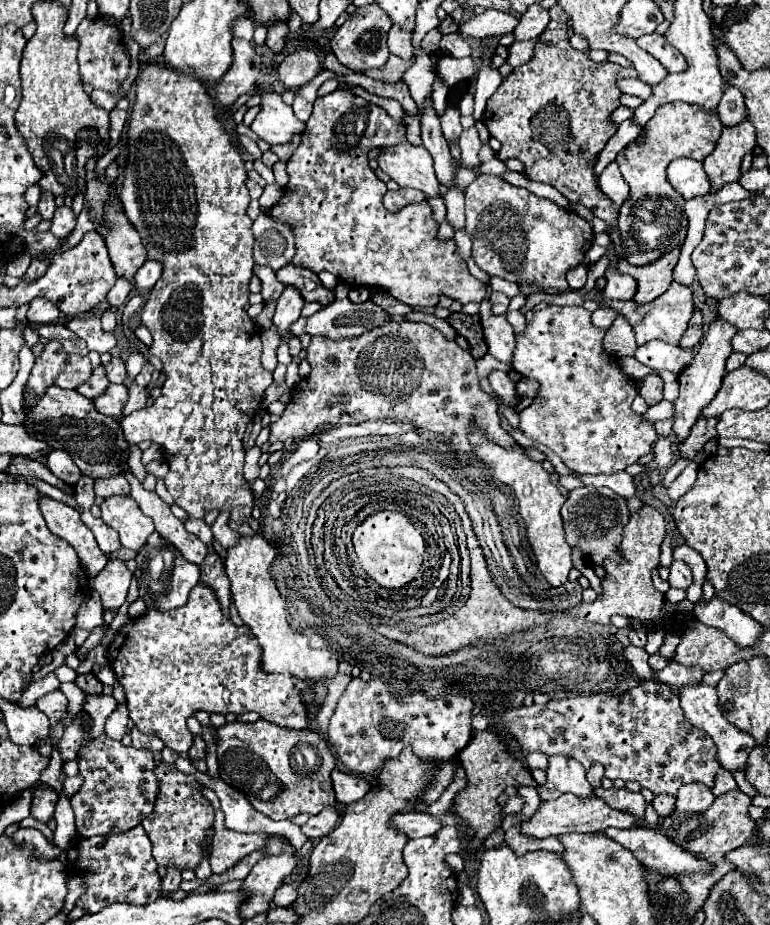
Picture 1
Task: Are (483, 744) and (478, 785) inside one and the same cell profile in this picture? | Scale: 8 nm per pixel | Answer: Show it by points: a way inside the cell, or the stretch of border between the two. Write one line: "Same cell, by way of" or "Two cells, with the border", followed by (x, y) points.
Same cell, by way of (478, 765)

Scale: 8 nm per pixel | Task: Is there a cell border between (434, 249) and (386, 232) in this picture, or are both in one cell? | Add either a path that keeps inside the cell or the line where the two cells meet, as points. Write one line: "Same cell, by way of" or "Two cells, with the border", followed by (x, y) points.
Same cell, by way of (427, 237)

